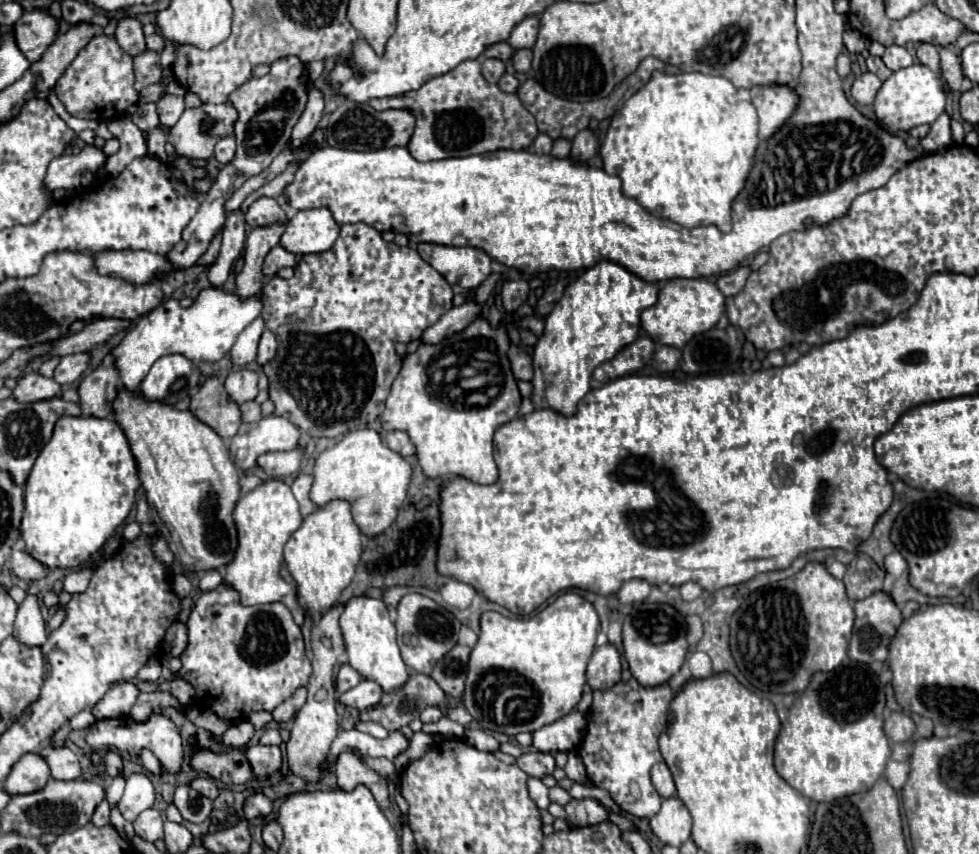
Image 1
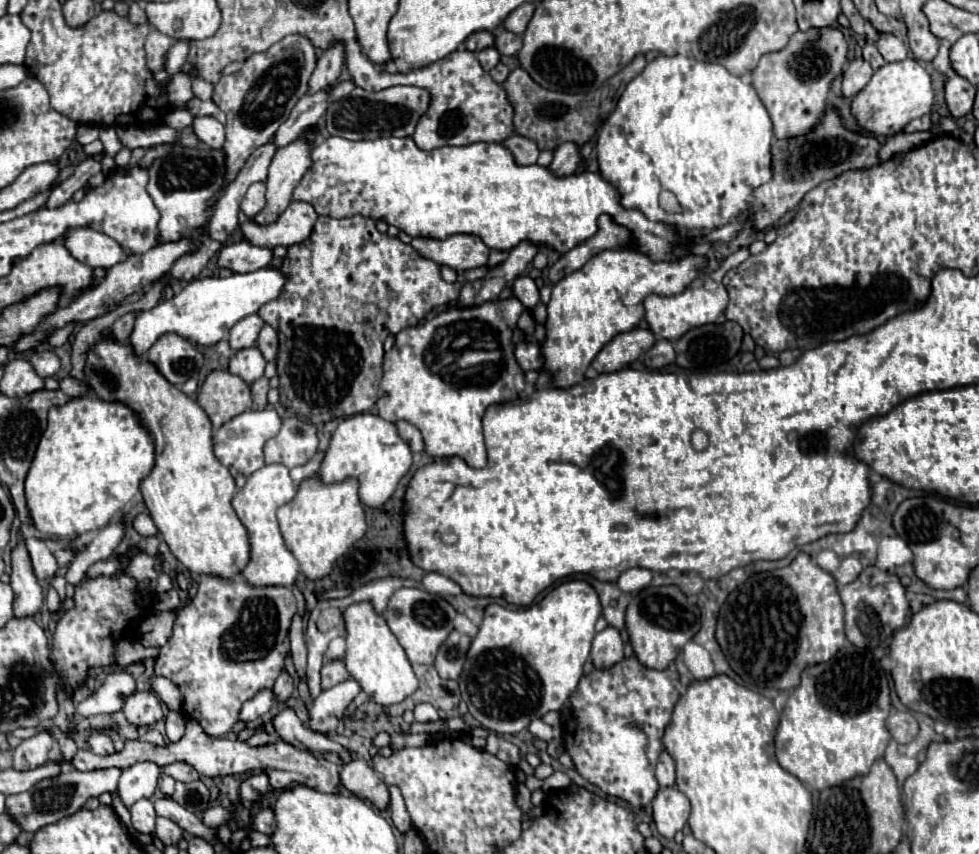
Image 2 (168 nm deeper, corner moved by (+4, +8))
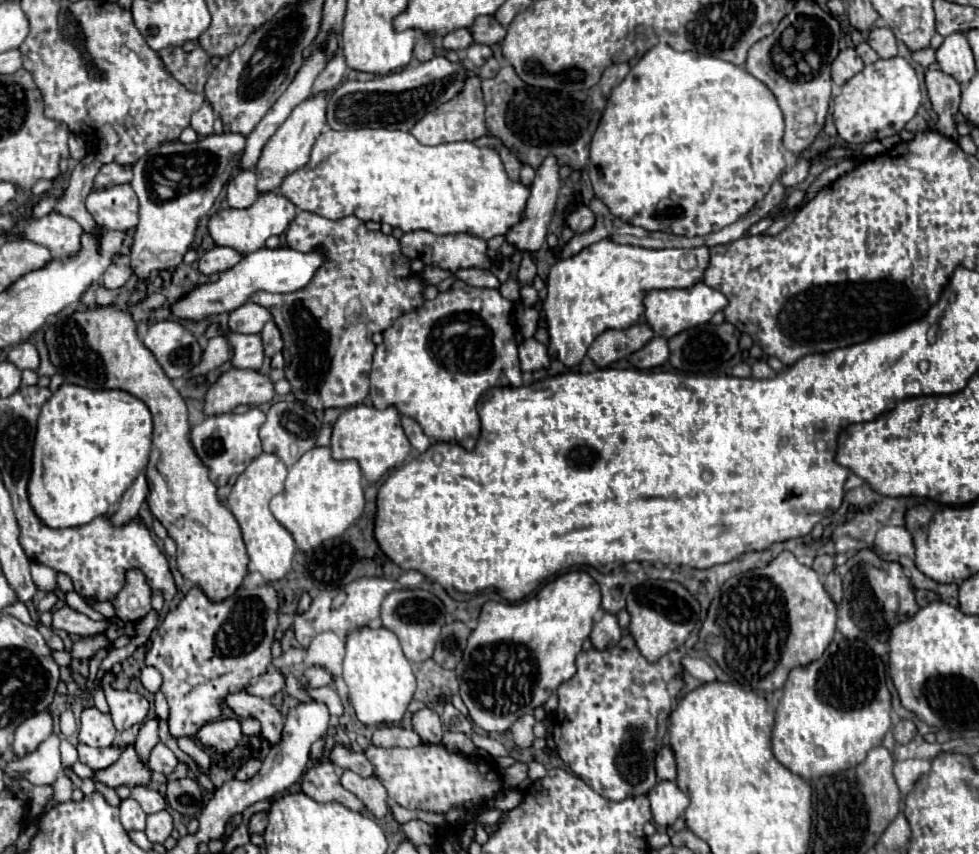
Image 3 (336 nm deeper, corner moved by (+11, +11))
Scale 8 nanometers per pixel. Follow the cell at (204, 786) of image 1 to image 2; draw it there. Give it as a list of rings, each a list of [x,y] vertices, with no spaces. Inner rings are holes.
[[[176,761],[176,763],[170,763],[170,765],[164,765],[164,767],[162,767],[162,773],[174,777],[176,781],[184,781],[184,783],[200,779],[198,771],[196,771],[192,765],[182,763],[182,761]]]

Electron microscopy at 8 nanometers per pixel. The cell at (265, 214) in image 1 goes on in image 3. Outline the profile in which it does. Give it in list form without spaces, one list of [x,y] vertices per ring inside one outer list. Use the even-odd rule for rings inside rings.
[[[241,170],[235,178],[227,184],[227,202],[231,208],[249,208],[259,198],[255,188],[257,176],[251,170]]]

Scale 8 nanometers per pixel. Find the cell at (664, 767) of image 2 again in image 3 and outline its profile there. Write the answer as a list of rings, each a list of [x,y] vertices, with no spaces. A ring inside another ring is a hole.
[[[661,746],[655,758],[657,780],[675,780],[675,758],[669,746]]]

